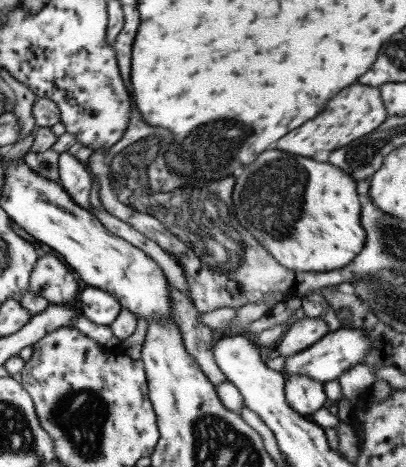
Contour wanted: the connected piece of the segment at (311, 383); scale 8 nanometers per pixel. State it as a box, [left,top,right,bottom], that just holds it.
[283,377,326,418]

